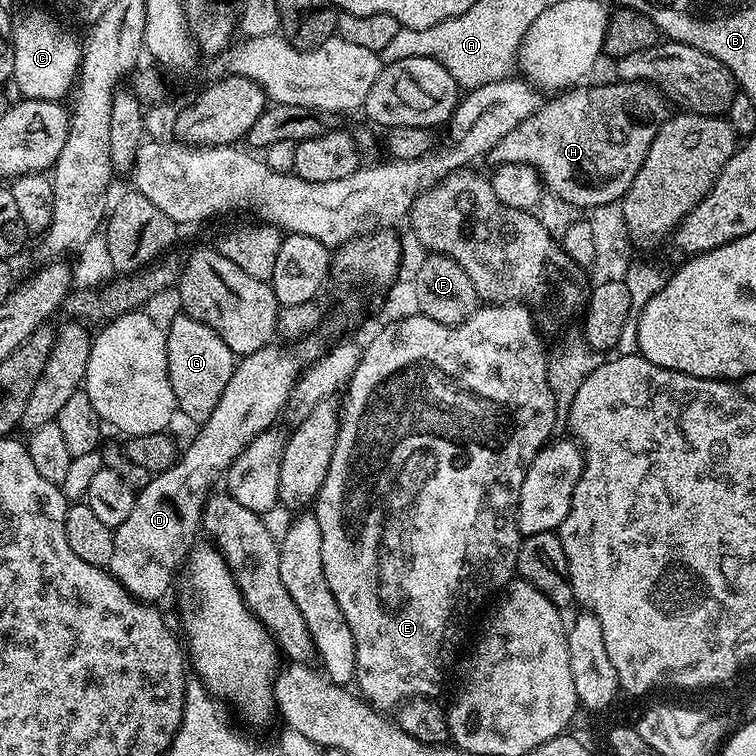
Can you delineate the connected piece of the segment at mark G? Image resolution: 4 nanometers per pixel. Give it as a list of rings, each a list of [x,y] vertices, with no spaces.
[[[179,315],[166,324],[170,390],[174,390],[179,415],[199,426],[214,414],[214,406],[218,406],[222,390],[226,390],[226,382],[230,382],[230,374],[234,374],[238,357],[222,338],[218,338],[218,334],[214,334],[214,330],[210,330],[210,326],[198,322],[193,316]]]

